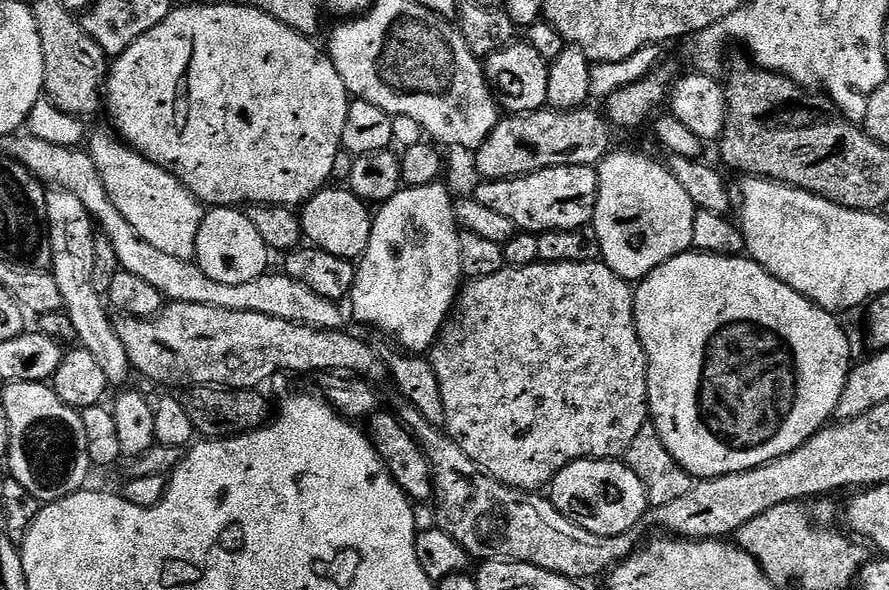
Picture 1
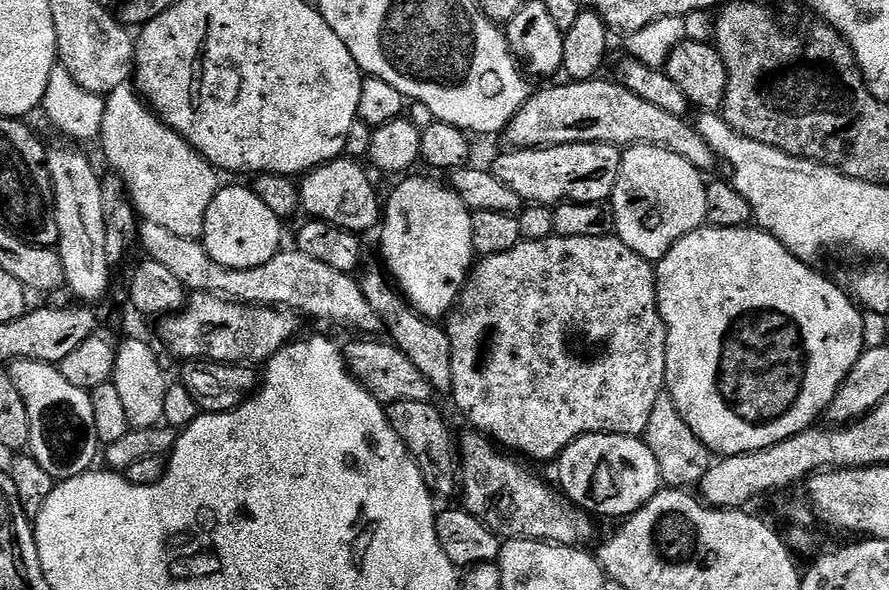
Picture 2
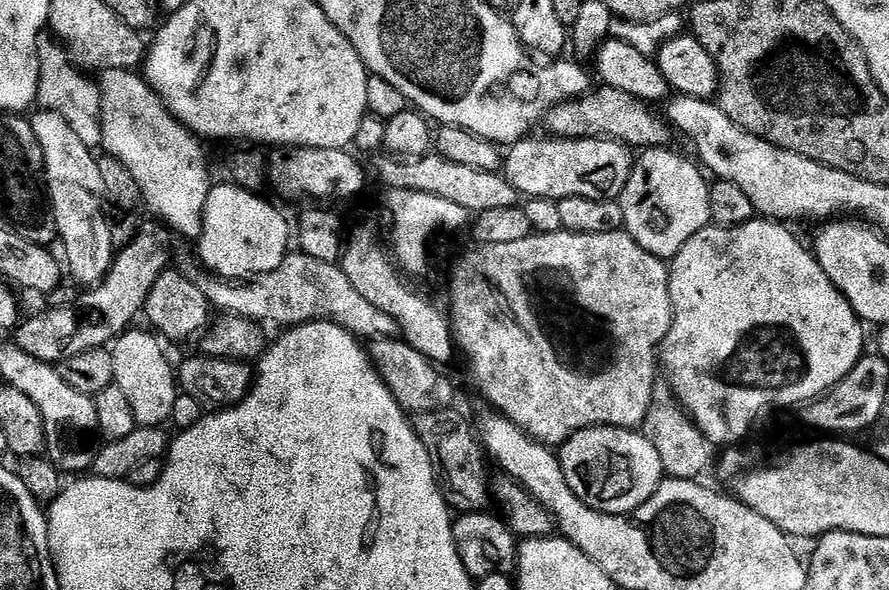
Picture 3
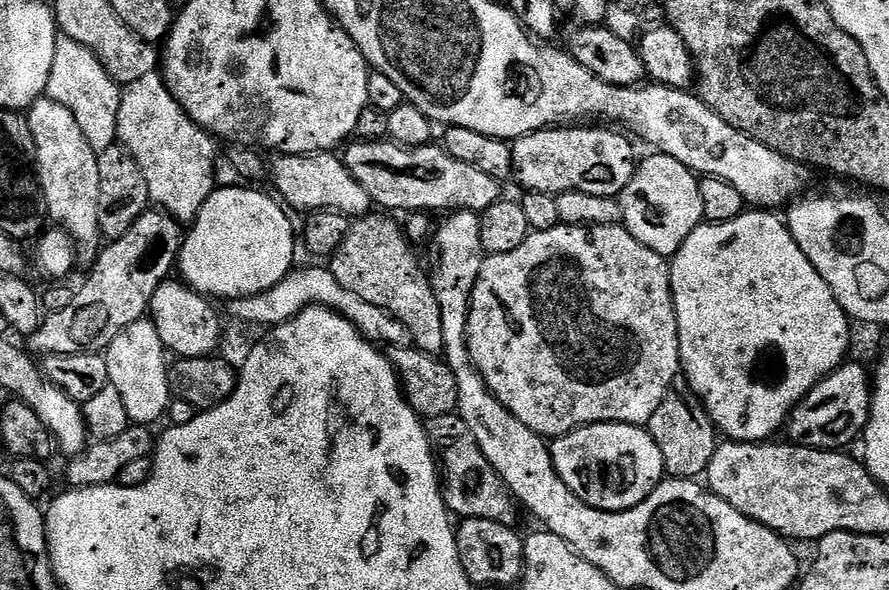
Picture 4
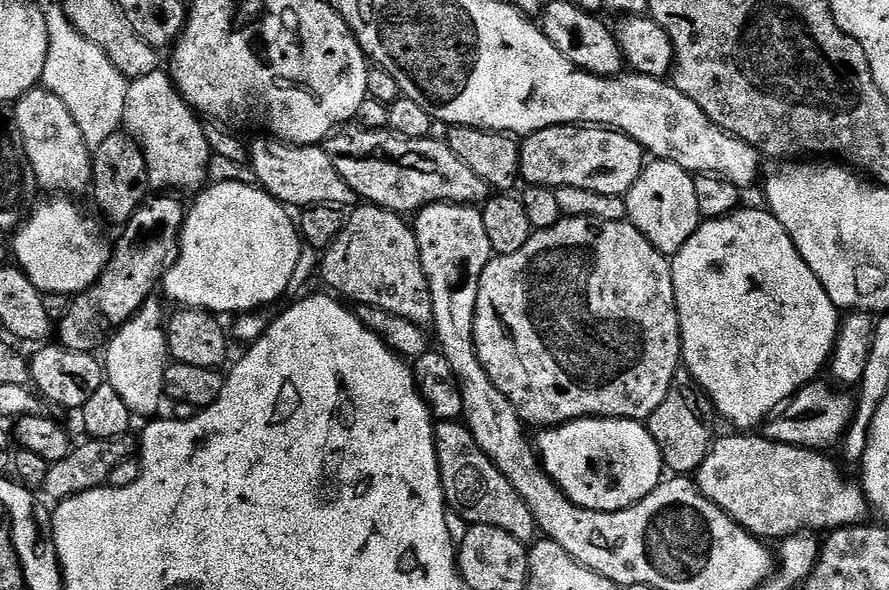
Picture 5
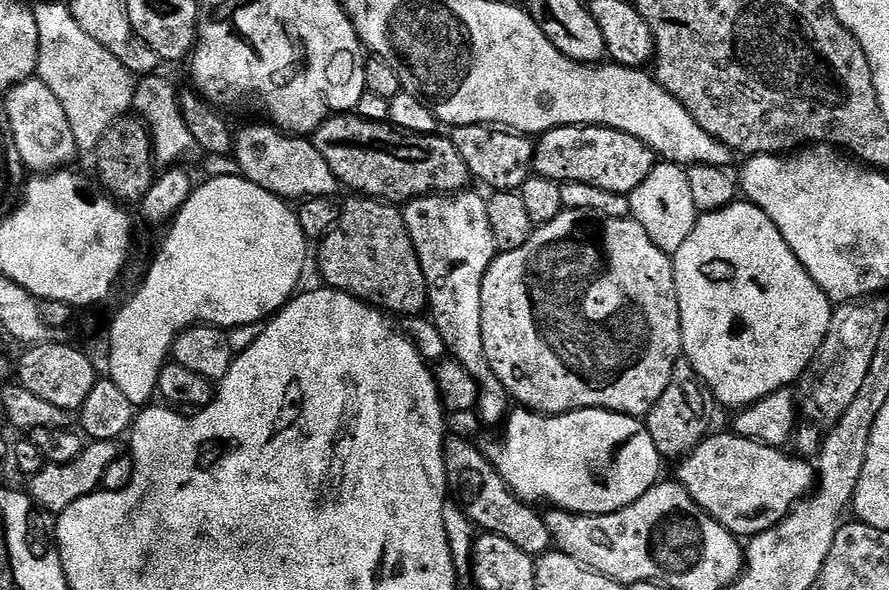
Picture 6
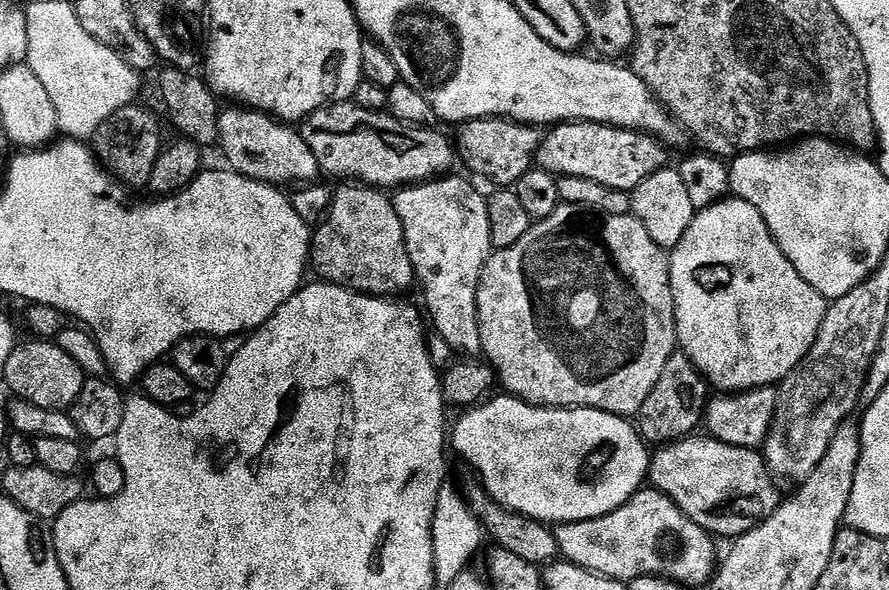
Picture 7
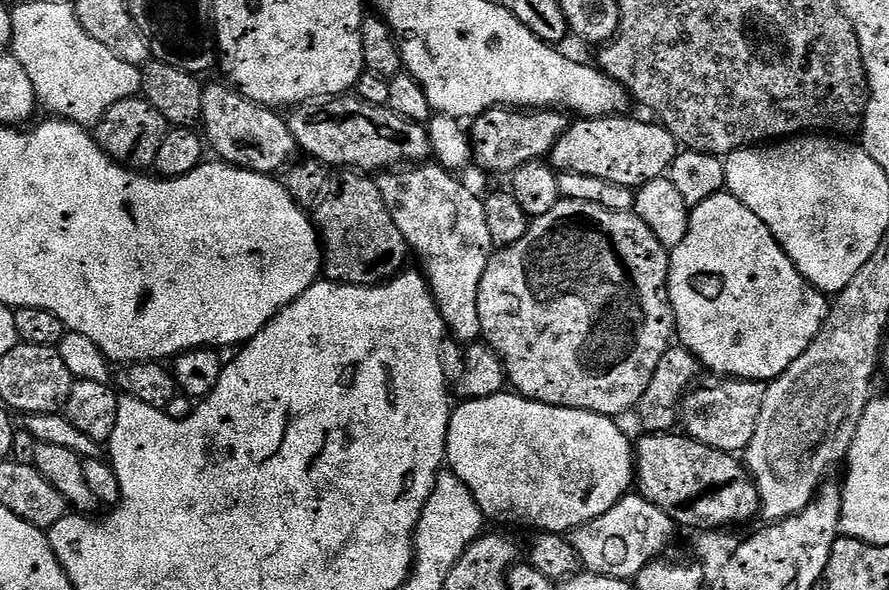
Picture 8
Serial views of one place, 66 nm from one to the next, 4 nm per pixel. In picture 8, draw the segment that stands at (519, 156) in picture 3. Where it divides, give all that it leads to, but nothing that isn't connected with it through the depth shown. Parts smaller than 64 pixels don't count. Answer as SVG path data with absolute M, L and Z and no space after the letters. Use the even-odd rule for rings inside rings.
M631 115L580 118L569 123L562 138L550 153L550 163L557 173L573 172L590 178L602 178L633 190L646 182L659 180L671 168L678 151L676 139L663 124L631 120Z

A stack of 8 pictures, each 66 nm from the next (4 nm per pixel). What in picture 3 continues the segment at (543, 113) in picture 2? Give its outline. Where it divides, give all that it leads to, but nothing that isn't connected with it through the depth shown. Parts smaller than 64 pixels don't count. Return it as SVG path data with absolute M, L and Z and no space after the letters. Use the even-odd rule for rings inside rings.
M605 86L598 87L597 92L595 90L589 91L587 94L574 99L574 100L561 100L559 104L553 105L552 108L549 108L547 112L544 113L542 117L542 125L544 124L544 128L549 137L552 138L563 138L565 140L581 140L582 138L598 138L599 140L618 140L621 144L628 145L629 149L632 150L647 150L650 148L668 148L671 145L672 136L674 137L673 129L670 127L667 119L663 115L660 116L656 112L651 112L653 110L647 103L644 103L641 100L636 100L635 97L630 94L623 93L622 90L616 90Z

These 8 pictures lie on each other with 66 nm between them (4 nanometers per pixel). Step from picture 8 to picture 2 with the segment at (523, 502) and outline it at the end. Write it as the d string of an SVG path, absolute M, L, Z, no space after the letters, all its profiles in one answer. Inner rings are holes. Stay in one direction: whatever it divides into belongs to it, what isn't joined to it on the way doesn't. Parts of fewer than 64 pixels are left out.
M611 434L580 436L567 450L560 453L558 457L559 464L560 484L565 490L563 490L563 493L572 502L573 500L576 502L577 505L575 504L575 507L577 509L583 510L588 514L597 512L600 516L620 516L619 518L627 518L633 512L643 508L662 488L660 471L652 459L652 451L647 446L642 447L641 443L634 438L621 438Z

